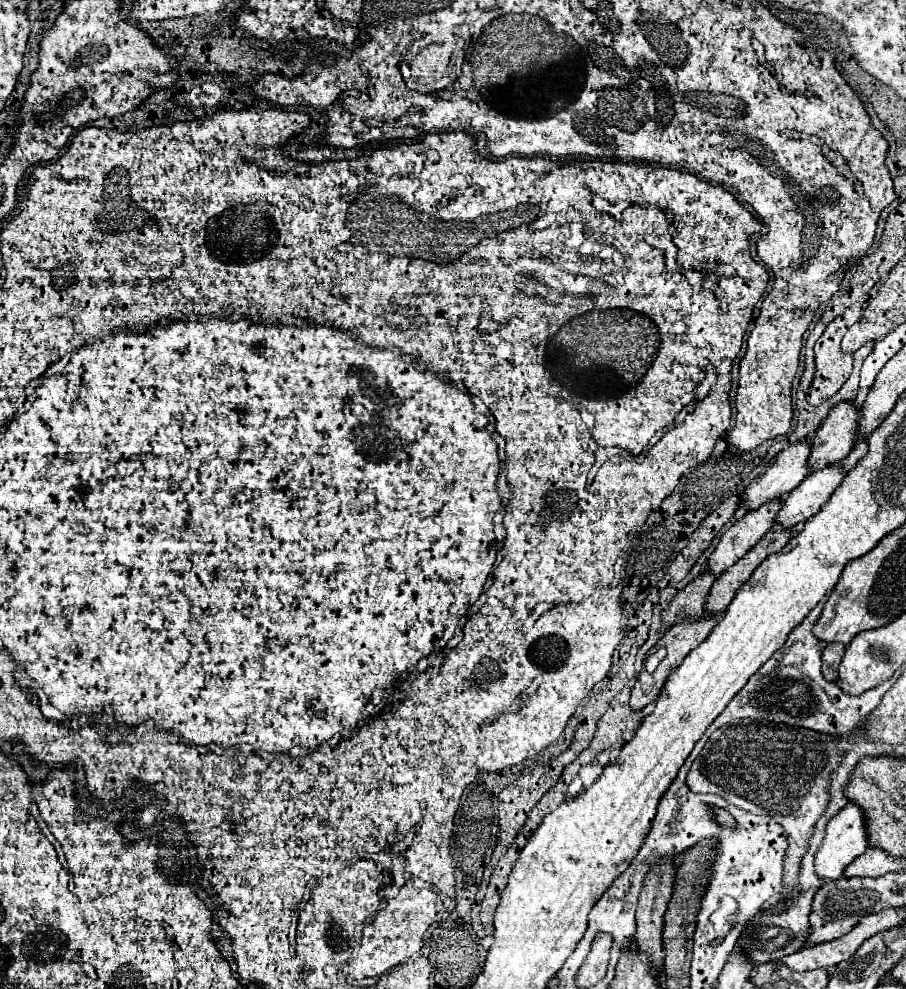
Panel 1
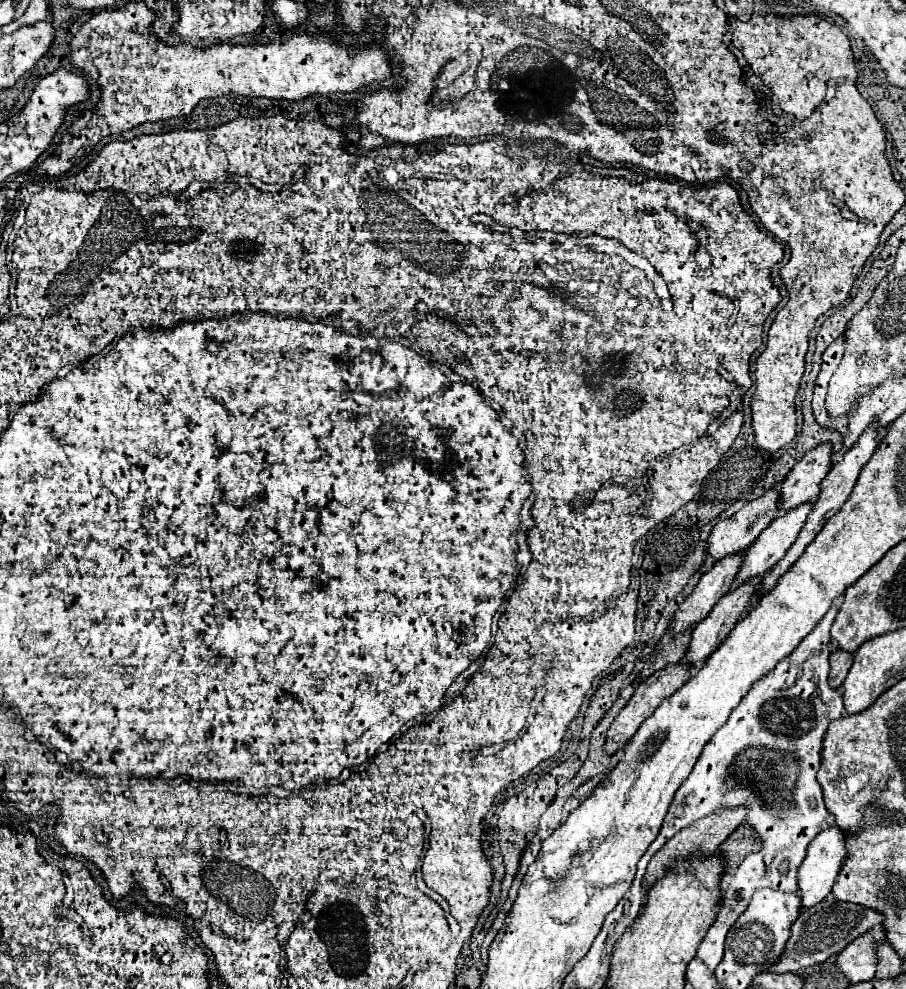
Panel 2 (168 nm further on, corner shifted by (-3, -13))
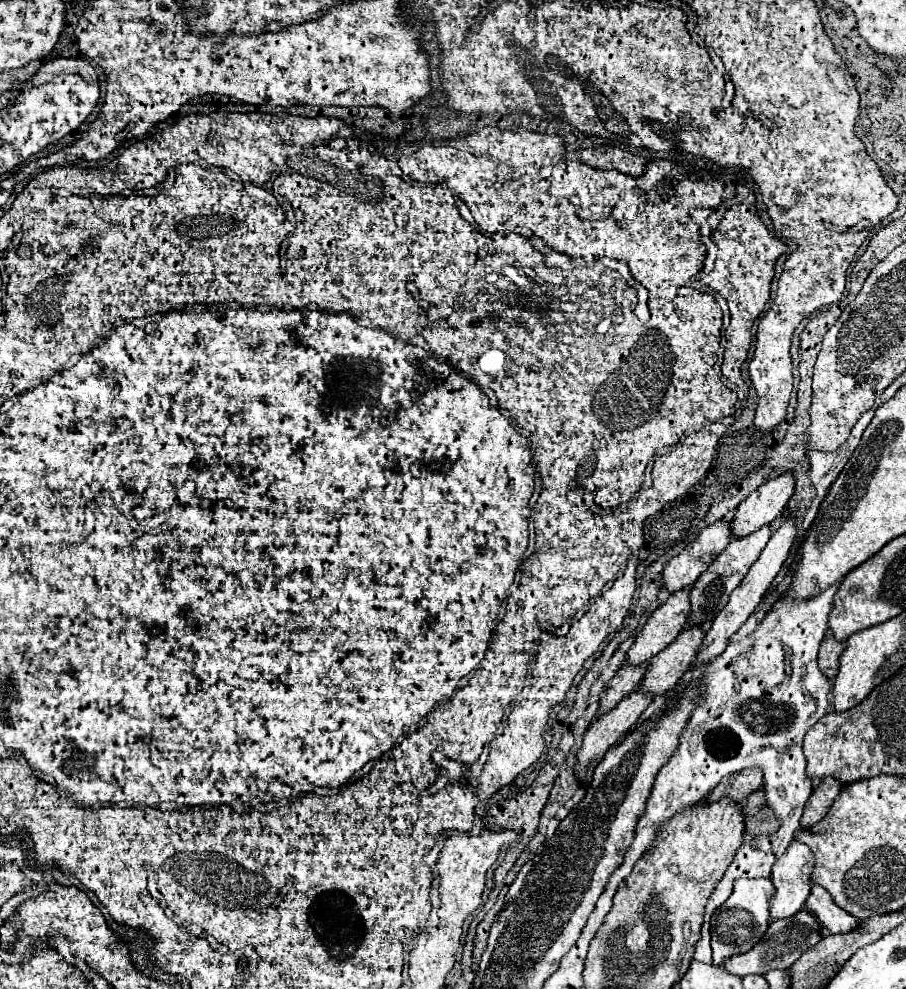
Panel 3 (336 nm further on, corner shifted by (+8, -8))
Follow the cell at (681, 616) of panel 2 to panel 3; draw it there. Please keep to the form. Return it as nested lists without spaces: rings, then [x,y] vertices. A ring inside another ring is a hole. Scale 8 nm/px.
[[[679,590],[649,616],[643,630],[635,636],[635,642],[627,650],[625,664],[641,666],[649,662],[687,626],[685,618],[689,618],[689,590]]]

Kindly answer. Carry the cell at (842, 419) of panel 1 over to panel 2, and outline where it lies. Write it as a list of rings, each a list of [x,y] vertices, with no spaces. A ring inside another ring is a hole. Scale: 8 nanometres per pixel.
[[[820,443],[810,449],[804,459],[784,479],[782,509],[792,509],[806,501],[816,501],[820,495],[820,483],[832,469],[832,443]]]

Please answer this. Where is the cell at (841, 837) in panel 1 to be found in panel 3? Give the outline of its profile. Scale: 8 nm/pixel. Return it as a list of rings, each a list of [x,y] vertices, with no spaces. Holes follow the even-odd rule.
[[[793,842],[771,868],[775,894],[769,900],[769,916],[773,920],[789,918],[801,910],[809,896],[811,872],[813,856],[809,856],[809,848]]]

